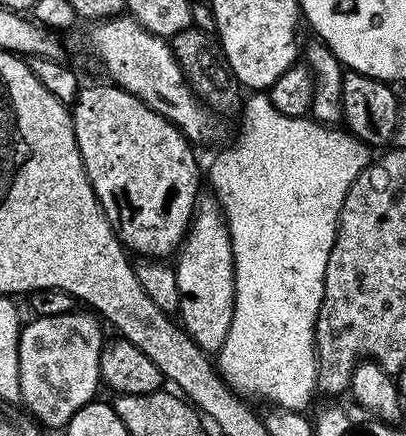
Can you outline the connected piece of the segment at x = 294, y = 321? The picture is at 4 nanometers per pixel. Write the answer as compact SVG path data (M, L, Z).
M258 90L245 97L240 109L242 116L242 133L238 141L231 148L226 148L210 164L210 188L213 199L217 200L218 207L226 217L228 234L232 242L234 255L234 306L236 309L236 327L228 334L224 346L216 354L216 367L222 373L222 379L243 398L255 396L258 400L267 400L267 405L276 408L287 408L293 412L302 412L305 404L316 396L318 382L318 357L314 354L314 327L320 310L320 302L324 294L324 270L328 266L328 254L334 245L334 236L338 232L338 215L342 209L344 198L352 186L352 182L364 171L370 163L372 156L368 154L367 145L351 136L349 131L341 130L334 126L319 124L313 118L306 116L289 116L280 114L276 106L270 101L265 91Z

